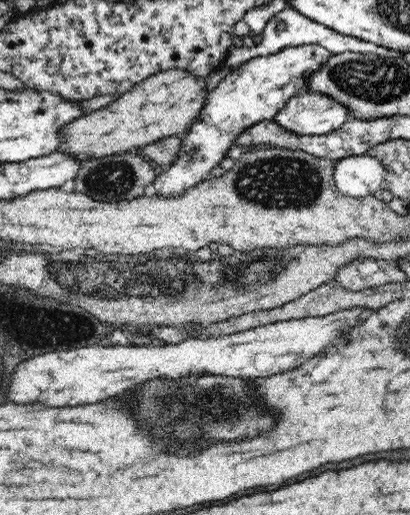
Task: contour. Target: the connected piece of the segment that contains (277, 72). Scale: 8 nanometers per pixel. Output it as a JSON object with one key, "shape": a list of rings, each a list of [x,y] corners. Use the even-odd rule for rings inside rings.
{"shape":[[[318,44],[288,46],[267,56],[252,58],[248,62],[240,64],[233,71],[228,71],[216,88],[208,92],[203,111],[199,112],[199,118],[195,118],[194,123],[191,124],[187,137],[181,140],[181,152],[179,152],[177,160],[169,166],[159,168],[157,178],[151,184],[157,190],[156,194],[161,195],[161,197],[176,197],[185,189],[195,186],[202,180],[211,178],[210,171],[223,158],[227,158],[225,153],[235,145],[236,136],[255,123],[273,119],[292,96],[304,90],[309,76],[313,76],[313,72],[317,72],[332,54],[331,51]]]}

